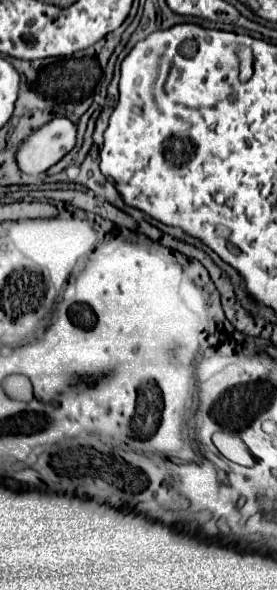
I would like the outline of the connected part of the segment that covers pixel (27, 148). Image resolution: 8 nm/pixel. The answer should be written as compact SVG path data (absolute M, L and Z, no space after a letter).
M66 117L52 119L32 131L16 151L16 163L22 173L38 175L58 163L76 143L76 127Z

